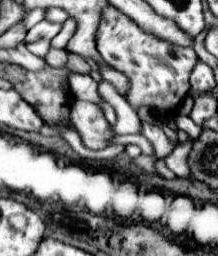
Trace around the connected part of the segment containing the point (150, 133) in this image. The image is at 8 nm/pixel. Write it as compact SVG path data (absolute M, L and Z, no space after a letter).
M142 124L142 134L154 144L154 150L156 150L156 158L162 158L162 156L168 156L174 148L170 148L170 140L168 140L168 136L160 130L160 128L156 128L156 126L152 126L152 124Z

